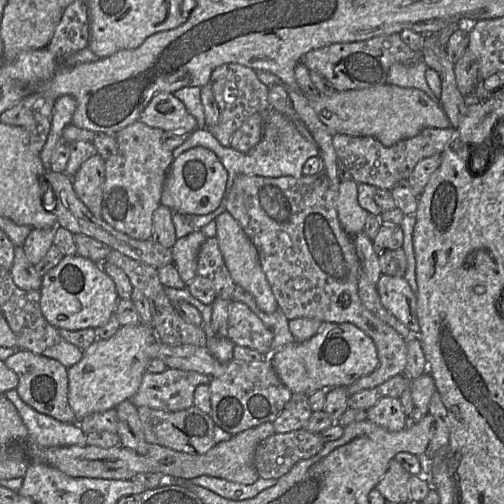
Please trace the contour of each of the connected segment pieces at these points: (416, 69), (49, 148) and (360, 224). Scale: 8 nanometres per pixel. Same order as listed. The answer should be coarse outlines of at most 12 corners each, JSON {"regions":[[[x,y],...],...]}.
{"regions":[[[423,59],[410,65],[393,64],[387,83],[436,96],[425,78]],[[63,95],[55,101],[51,130],[40,152],[46,169],[72,123],[76,99]],[[341,181],[336,206],[352,238],[372,214],[360,206],[358,184]]]}

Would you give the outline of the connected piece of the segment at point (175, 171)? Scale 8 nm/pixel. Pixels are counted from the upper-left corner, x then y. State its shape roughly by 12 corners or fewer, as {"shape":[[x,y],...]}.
{"shape":[[214,152],[177,157],[161,205],[207,215],[225,195],[228,172]]}

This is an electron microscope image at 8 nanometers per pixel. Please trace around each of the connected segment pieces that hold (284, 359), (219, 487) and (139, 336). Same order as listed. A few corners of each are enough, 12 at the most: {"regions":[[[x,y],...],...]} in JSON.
{"regions":[[[323,323],[271,359],[292,393],[348,387],[378,367],[374,341]],[[213,476],[189,480],[226,499],[254,498],[278,479],[259,478],[244,485]],[[144,324],[97,339],[68,368],[76,423],[138,391],[157,341]]]}

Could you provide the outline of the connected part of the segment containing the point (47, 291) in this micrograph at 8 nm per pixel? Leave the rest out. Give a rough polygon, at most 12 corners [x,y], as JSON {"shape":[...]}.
{"shape":[[66,255],[42,276],[54,327],[99,328],[115,312],[114,281]]}

